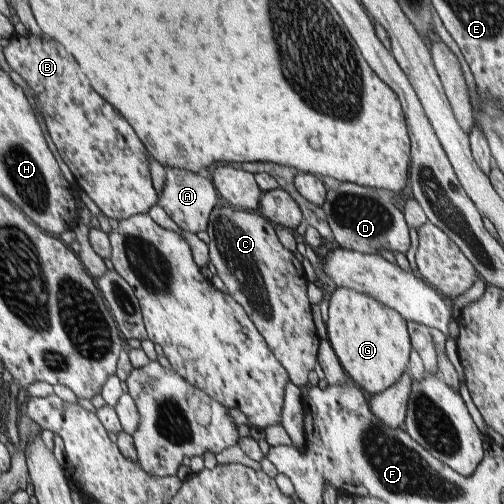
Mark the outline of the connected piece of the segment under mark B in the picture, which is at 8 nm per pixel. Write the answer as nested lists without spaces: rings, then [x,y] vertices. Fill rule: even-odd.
[[[29,32],[25,36],[15,34],[9,41],[8,46],[3,48],[6,62],[36,93],[39,104],[42,105],[49,138],[73,176],[75,185],[79,186],[111,221],[149,212],[152,206],[159,203],[159,193],[154,188],[151,168],[148,166],[147,154],[150,152],[140,137],[126,124],[126,120],[122,120],[120,114],[116,116],[116,110],[98,92],[92,92],[92,86],[82,68],[76,64],[74,56],[68,54],[58,42],[48,40],[45,36],[39,38]]]

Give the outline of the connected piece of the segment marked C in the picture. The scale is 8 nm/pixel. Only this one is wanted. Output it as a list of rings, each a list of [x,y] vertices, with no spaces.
[[[235,207],[216,208],[211,213],[207,232],[210,237],[209,261],[216,274],[216,281],[243,306],[244,312],[247,312],[256,329],[263,334],[264,341],[270,346],[271,352],[290,374],[292,383],[304,390],[310,385],[308,374],[310,370],[314,370],[316,360],[319,360],[318,344],[320,342],[316,336],[314,320],[312,320],[312,308],[308,302],[310,298],[306,296],[306,286],[310,286],[310,283],[304,276],[302,264],[292,254],[292,250],[286,250],[286,246],[278,240],[279,236],[276,236],[271,222],[262,218],[256,211]]]

